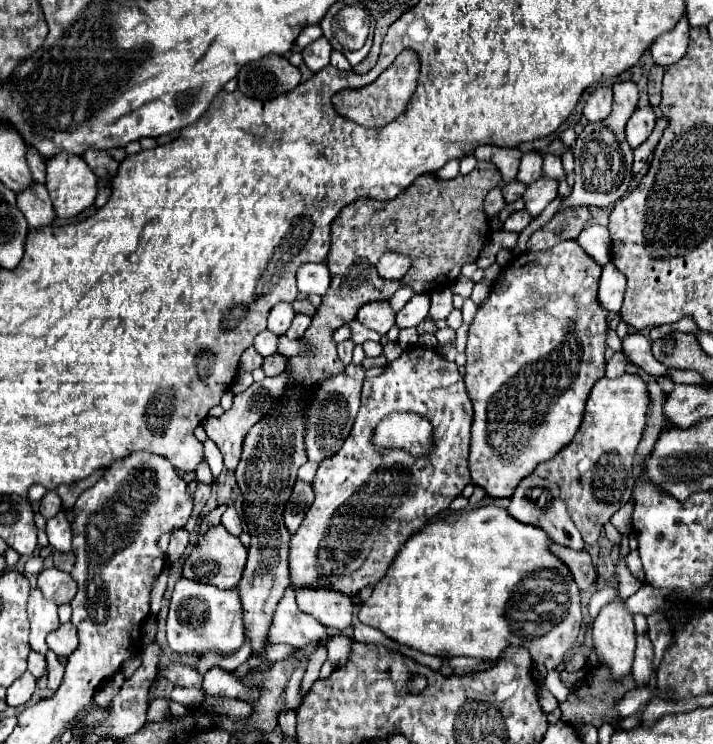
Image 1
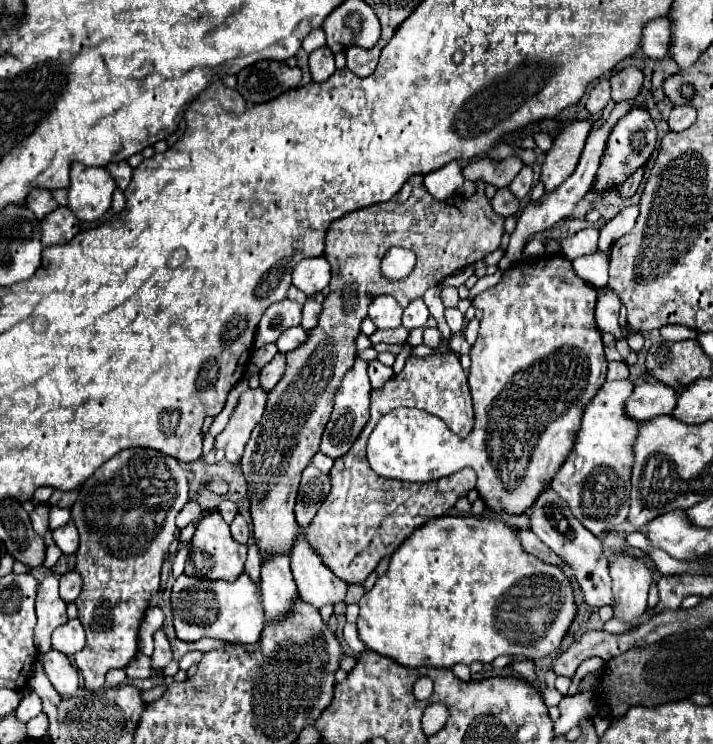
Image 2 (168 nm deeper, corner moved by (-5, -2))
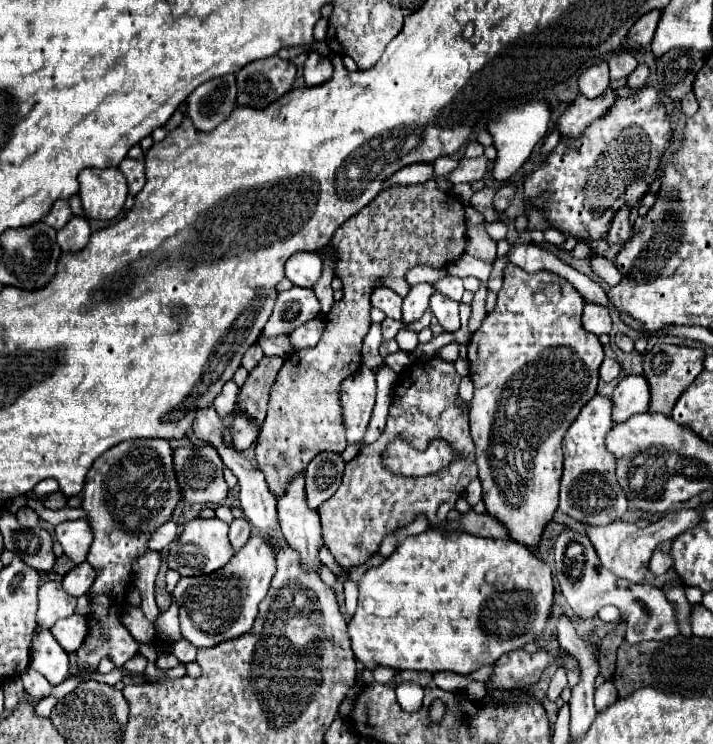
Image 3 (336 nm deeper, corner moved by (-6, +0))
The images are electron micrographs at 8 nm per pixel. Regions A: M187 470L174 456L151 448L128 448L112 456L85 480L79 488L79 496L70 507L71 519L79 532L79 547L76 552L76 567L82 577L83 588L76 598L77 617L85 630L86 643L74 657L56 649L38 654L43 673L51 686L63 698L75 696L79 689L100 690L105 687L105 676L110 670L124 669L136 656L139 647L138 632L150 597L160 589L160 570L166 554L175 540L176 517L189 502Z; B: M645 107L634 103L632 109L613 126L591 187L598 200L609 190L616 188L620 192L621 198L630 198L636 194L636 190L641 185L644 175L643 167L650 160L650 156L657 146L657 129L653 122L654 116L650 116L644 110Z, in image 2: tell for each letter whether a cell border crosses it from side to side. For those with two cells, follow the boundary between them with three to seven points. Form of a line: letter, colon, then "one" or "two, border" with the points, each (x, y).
A: two, border (72, 658), (71, 660), (79, 675), (81, 685)
B: two, border (642, 168), (640, 167), (634, 171), (616, 187)

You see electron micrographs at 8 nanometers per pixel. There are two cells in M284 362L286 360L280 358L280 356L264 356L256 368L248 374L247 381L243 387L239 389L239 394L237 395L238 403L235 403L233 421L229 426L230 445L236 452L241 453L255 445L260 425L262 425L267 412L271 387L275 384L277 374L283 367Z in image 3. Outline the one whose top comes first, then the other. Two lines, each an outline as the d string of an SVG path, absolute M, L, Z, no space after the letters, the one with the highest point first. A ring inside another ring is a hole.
M264 356L249 374L247 381L239 389L237 401L246 412L262 425L268 408L271 387L275 384L277 374L283 363L280 356Z
M235 403L234 411L233 421L231 426L229 426L229 434L231 435L230 445L236 452L241 453L255 445L260 425L258 425L254 418L246 415L239 403Z

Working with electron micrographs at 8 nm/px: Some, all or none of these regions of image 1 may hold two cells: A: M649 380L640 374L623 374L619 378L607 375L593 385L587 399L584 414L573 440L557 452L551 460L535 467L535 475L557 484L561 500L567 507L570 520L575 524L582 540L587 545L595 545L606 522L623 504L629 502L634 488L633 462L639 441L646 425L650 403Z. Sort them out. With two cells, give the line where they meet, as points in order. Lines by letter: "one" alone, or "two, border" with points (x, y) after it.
A: one

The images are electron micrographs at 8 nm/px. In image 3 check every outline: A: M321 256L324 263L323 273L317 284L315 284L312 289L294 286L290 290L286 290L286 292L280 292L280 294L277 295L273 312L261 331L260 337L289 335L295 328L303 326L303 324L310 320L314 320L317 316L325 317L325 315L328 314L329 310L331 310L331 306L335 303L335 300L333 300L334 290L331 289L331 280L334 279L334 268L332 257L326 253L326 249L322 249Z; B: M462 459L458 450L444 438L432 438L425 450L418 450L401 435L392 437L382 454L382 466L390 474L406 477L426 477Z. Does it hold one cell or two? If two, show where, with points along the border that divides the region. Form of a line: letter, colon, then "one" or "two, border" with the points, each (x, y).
A: two, border (312, 289), (317, 298), (320, 315)
B: one

